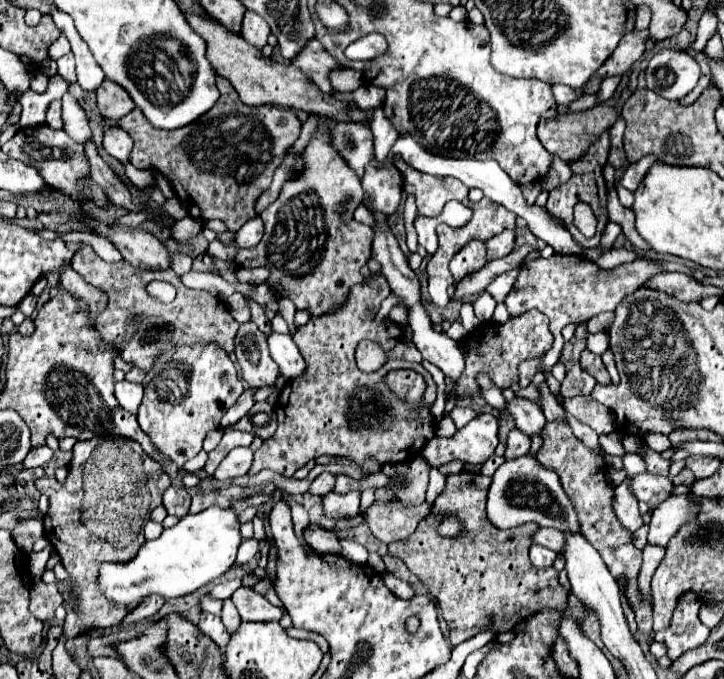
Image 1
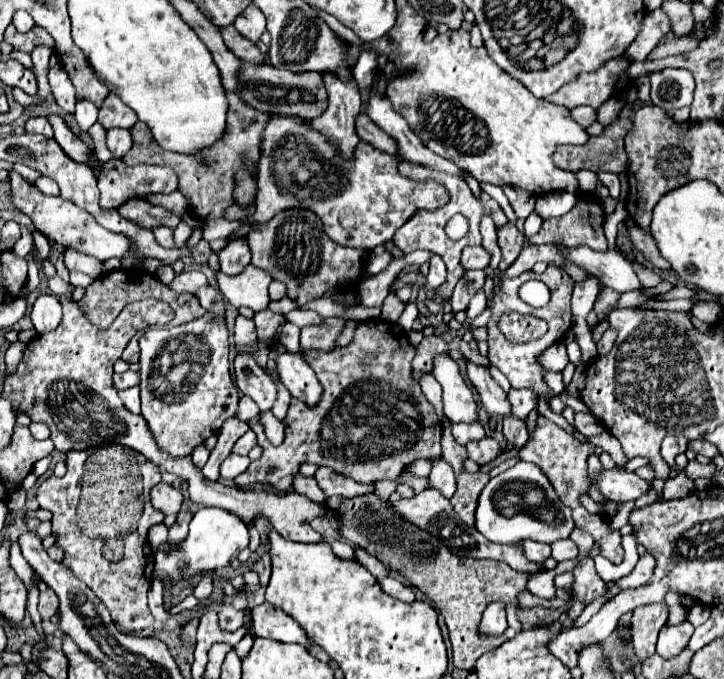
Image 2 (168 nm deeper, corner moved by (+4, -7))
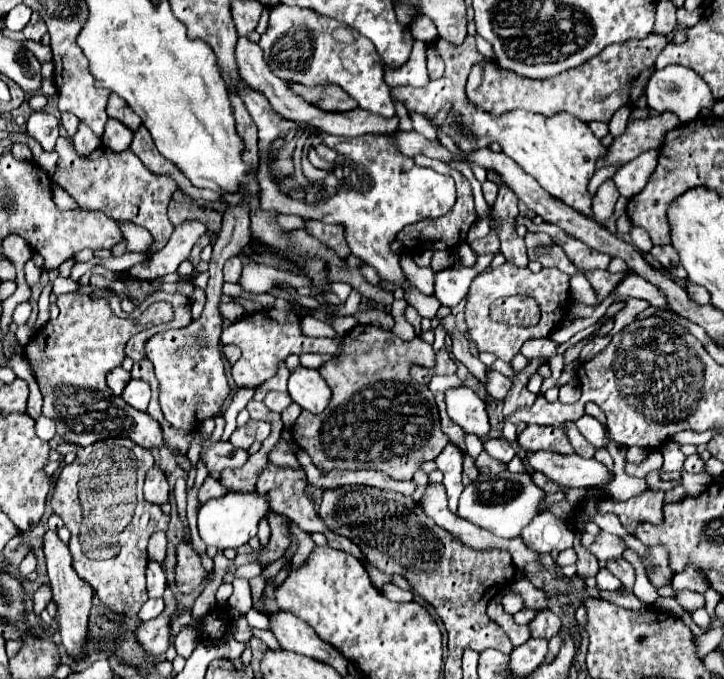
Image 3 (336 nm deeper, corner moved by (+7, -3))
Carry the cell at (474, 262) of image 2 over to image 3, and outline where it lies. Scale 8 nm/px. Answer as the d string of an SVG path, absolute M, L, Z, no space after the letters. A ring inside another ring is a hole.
M490 232L486 238L470 242L470 248L474 254L496 254L500 252L500 240L494 232Z

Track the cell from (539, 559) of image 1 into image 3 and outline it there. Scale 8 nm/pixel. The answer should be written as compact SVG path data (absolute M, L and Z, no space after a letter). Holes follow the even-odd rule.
M540 514L534 518L534 522L530 522L530 526L526 526L526 530L522 530L522 540L530 550L538 554L552 550L560 552L572 546L574 530L570 522L562 522L552 514Z

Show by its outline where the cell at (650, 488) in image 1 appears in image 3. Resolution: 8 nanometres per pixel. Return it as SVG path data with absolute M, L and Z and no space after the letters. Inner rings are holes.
M526 452L534 470L564 488L602 488L614 480L614 474L598 460L584 460L578 454L562 456L550 452Z

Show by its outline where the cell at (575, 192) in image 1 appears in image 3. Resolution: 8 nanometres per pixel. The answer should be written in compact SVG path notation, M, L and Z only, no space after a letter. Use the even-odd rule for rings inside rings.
M558 238L554 240L564 252L566 256L578 266L578 268L584 268L584 270L590 270L590 268L600 268L600 270L606 270L608 268L608 262L610 262L610 256L598 252L598 250L592 250L590 246L586 246L584 242L576 240L576 238Z

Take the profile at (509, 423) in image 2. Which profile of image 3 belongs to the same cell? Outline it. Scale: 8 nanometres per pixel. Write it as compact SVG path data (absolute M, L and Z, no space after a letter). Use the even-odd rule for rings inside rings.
M530 360L530 364L526 366L524 372L516 372L514 376L514 386L510 390L510 394L504 398L504 410L502 410L502 416L504 420L510 418L518 408L524 408L524 406L532 406L532 402L536 400L536 394L528 392L526 388L526 382L528 382L528 376L534 374L538 370L538 366L542 364L542 360Z

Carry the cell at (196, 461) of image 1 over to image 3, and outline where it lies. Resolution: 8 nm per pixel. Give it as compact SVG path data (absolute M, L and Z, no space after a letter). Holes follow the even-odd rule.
M240 388L231 398L224 411L226 425L221 437L222 441L228 441L234 430L236 430L236 417L240 410L244 409L252 399L255 389Z

